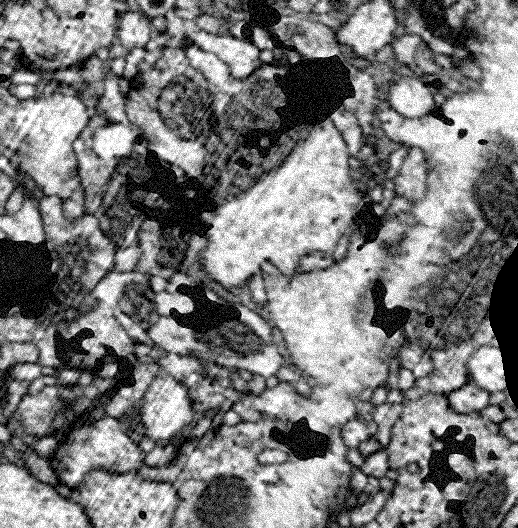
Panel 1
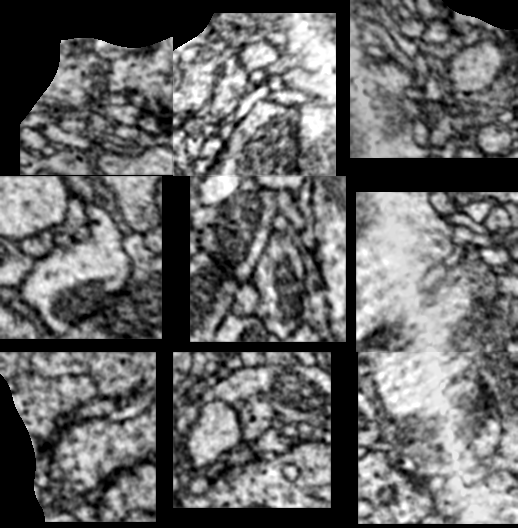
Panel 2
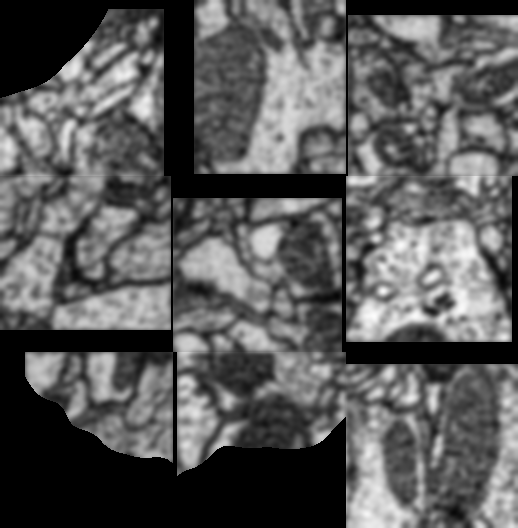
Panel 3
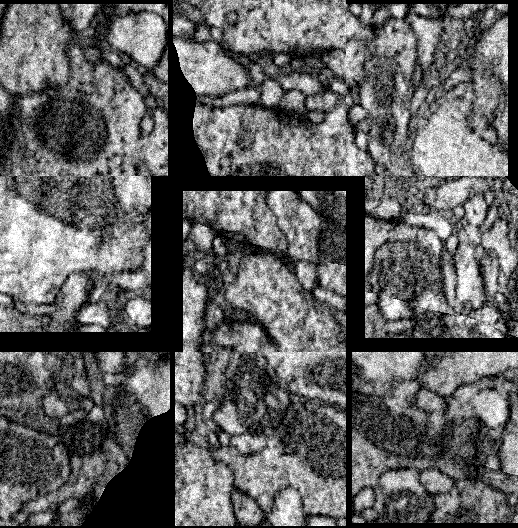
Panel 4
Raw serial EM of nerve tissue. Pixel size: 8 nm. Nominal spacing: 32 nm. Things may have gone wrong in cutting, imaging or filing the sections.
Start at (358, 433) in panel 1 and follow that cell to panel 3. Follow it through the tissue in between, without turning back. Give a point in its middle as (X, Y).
(491, 239)

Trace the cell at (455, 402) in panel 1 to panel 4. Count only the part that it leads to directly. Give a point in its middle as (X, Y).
(247, 513)

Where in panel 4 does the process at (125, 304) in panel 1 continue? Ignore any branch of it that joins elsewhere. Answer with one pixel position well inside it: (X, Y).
(401, 493)

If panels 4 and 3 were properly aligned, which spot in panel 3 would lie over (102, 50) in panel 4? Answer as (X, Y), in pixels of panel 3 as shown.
(154, 183)

